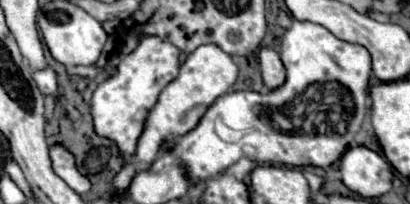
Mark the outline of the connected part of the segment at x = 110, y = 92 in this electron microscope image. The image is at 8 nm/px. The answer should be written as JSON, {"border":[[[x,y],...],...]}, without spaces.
{"border":[[[148,36],[140,42],[140,46],[124,56],[118,64],[118,74],[100,82],[92,94],[92,118],[94,128],[100,136],[114,140],[122,152],[122,156],[130,156],[136,150],[138,136],[142,134],[144,120],[150,108],[156,104],[158,94],[178,76],[180,68],[180,50],[174,44],[160,40],[158,36]]]}

